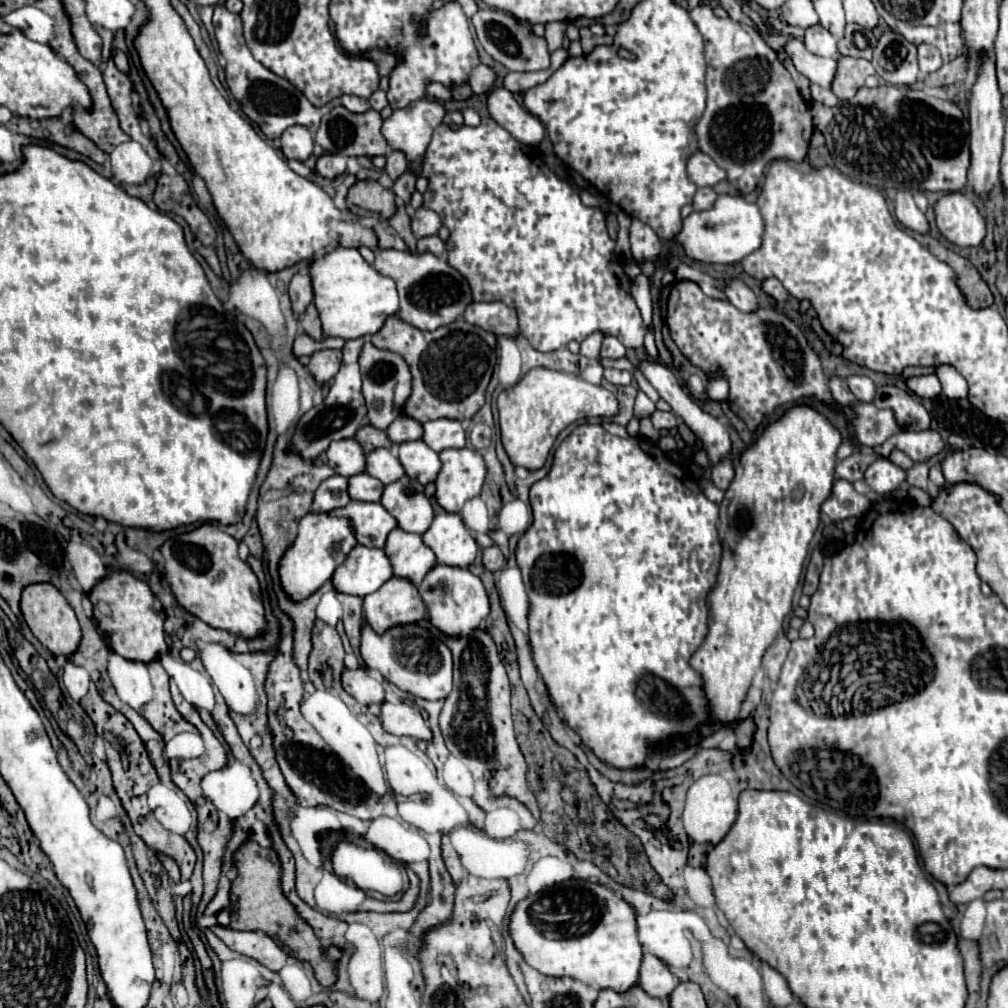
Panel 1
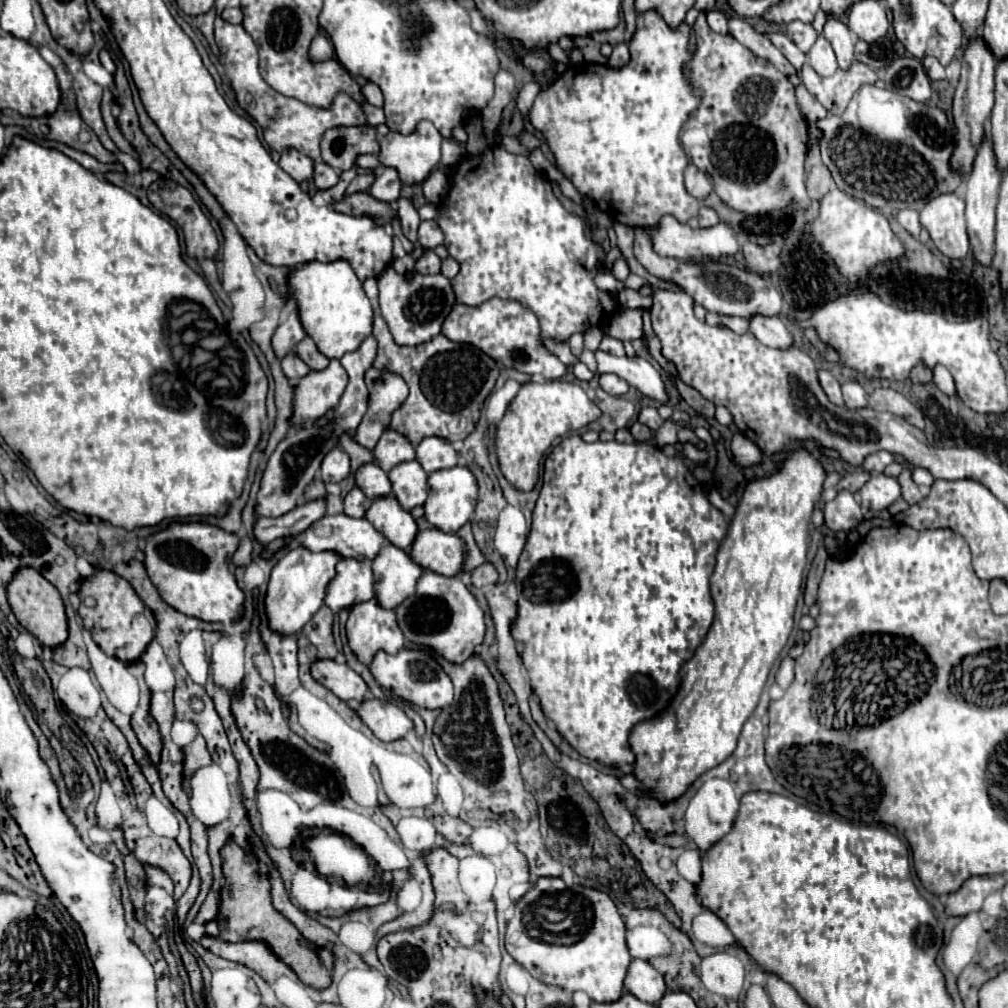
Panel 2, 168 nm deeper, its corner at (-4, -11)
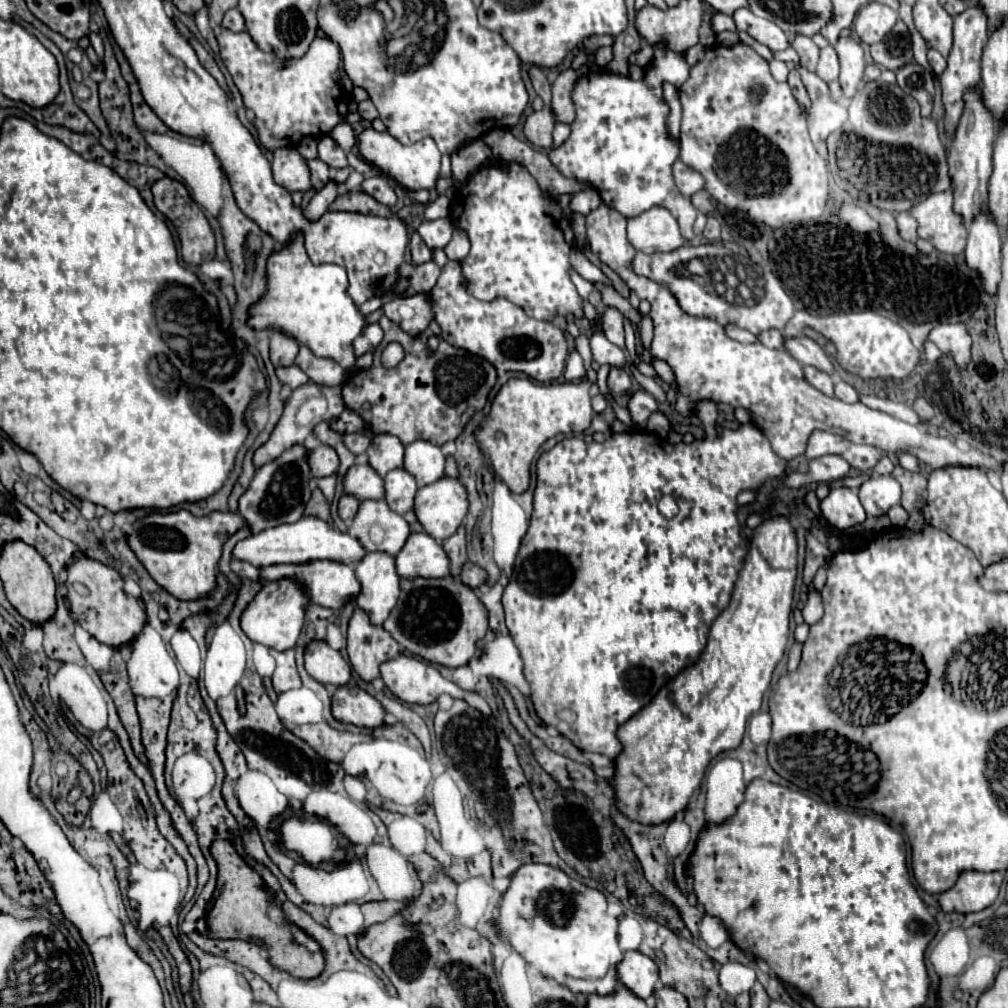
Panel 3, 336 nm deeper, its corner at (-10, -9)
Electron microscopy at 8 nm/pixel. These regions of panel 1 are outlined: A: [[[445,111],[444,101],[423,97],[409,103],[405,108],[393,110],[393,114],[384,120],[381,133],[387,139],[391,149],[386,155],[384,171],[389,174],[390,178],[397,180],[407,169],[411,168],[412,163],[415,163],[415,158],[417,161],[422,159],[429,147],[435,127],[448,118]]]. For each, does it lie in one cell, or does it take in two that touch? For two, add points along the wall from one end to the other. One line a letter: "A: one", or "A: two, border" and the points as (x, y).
A: two, border (391, 150), (399, 149), (411, 163)

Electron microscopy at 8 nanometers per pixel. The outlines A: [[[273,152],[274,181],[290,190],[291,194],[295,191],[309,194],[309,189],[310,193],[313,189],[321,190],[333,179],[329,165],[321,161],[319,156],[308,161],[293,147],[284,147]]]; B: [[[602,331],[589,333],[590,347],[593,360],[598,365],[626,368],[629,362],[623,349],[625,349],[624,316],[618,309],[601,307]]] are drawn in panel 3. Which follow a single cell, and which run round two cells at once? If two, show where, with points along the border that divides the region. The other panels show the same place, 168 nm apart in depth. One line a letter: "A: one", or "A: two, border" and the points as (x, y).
A: two, border (308, 161), (307, 164), (313, 188)
B: two, border (602, 331), (609, 341), (622, 349)

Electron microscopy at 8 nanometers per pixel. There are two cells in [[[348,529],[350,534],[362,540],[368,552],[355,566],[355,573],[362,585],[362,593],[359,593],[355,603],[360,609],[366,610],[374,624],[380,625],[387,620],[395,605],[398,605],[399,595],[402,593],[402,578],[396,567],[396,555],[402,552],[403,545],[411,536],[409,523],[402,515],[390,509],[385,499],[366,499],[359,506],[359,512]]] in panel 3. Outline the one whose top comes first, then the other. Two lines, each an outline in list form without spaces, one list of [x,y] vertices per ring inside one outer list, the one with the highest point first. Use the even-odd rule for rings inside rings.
[[[366,499],[359,506],[359,512],[355,515],[348,526],[350,534],[354,534],[362,540],[362,544],[366,546],[367,552],[384,551],[396,557],[402,552],[403,545],[411,536],[409,523],[406,519],[390,509],[385,499]]]
[[[384,551],[368,552],[355,566],[362,585],[355,603],[366,610],[371,621],[380,625],[398,605],[402,593],[402,578],[396,567],[396,557]]]

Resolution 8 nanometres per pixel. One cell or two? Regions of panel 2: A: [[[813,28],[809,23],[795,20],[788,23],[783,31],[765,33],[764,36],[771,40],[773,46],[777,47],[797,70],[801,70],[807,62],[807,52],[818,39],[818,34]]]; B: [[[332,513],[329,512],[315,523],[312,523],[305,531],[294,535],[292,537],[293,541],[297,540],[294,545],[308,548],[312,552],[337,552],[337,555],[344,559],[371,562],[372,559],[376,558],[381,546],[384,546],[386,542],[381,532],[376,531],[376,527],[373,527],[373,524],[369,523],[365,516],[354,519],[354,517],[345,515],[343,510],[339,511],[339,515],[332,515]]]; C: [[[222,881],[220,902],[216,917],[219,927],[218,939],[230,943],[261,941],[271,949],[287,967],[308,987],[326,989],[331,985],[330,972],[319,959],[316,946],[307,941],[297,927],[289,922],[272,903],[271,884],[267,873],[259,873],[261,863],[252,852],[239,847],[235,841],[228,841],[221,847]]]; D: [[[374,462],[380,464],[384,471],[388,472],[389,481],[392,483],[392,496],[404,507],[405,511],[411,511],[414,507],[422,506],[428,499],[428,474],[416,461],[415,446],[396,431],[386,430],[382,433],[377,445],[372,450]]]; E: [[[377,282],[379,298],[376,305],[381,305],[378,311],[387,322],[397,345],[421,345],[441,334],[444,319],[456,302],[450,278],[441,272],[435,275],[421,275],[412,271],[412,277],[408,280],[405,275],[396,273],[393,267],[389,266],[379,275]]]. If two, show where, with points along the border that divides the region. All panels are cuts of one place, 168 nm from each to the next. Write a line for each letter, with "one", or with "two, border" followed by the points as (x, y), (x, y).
A: two, border (782, 32), (794, 43), (806, 53)
B: one
C: one
D: two, border (415, 460), (398, 462), (387, 471)
E: one

